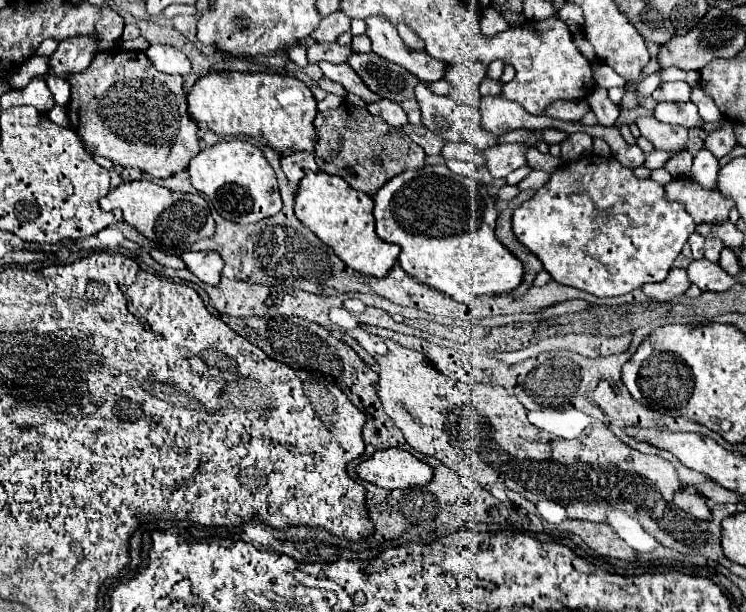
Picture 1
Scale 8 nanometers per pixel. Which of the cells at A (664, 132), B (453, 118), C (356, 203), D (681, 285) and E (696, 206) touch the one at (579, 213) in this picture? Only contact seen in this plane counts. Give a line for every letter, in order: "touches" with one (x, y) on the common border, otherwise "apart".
A: apart
B: apart
C: apart
D: touches (658, 281)
E: touches (679, 202)

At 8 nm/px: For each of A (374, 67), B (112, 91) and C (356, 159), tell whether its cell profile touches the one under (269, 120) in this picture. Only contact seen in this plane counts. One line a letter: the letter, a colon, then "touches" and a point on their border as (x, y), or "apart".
A: apart
B: touches (189, 114)
C: touches (315, 132)

